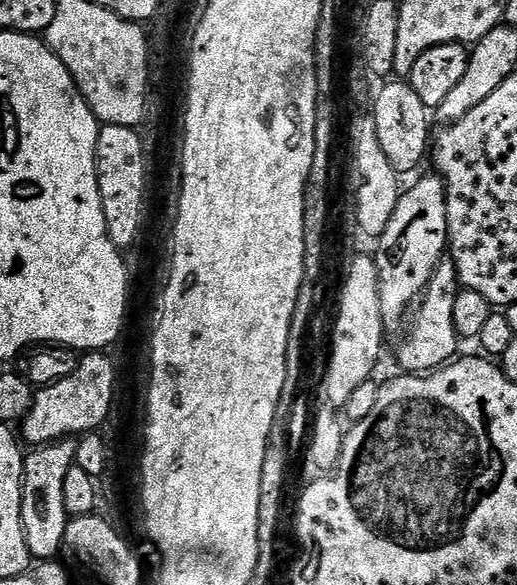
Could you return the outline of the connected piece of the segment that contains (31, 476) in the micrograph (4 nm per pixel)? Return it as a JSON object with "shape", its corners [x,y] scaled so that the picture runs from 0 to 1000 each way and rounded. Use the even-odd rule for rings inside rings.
{"shape":[[[143,749],[112,750],[106,757],[68,761],[44,781],[44,834],[41,836],[41,891],[52,937],[75,959],[99,959],[122,938],[122,920],[133,885],[126,870],[126,850],[118,850],[118,829],[126,809],[145,797]]]}

